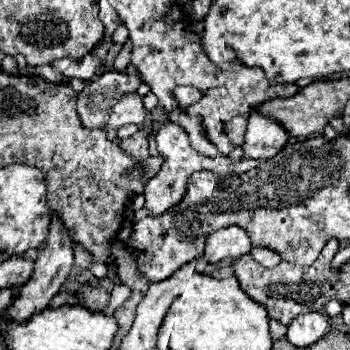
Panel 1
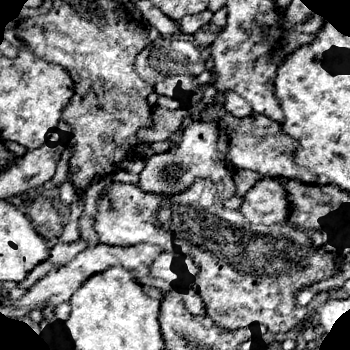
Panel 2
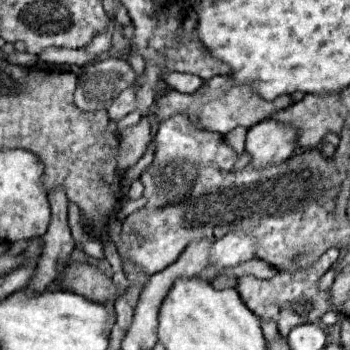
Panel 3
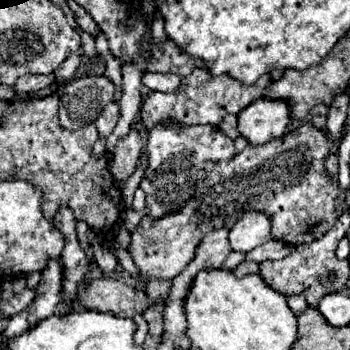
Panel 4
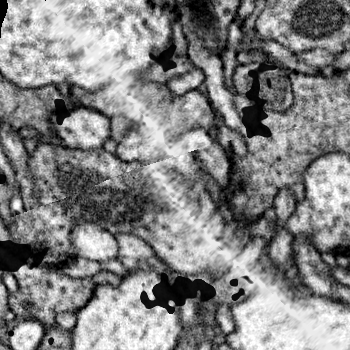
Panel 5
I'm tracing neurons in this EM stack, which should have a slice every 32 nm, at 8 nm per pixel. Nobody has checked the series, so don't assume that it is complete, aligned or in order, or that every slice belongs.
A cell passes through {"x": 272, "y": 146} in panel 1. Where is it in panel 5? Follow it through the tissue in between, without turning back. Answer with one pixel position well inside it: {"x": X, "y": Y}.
{"x": 82, "y": 128}

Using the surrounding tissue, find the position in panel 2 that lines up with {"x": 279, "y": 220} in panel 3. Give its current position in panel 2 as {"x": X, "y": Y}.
{"x": 235, "y": 271}

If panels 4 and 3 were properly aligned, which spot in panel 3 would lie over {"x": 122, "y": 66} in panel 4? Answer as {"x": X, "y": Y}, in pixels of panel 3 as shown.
{"x": 145, "y": 57}

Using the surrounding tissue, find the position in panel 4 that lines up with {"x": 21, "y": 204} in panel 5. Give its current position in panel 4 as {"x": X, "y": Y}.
{"x": 339, "y": 180}

